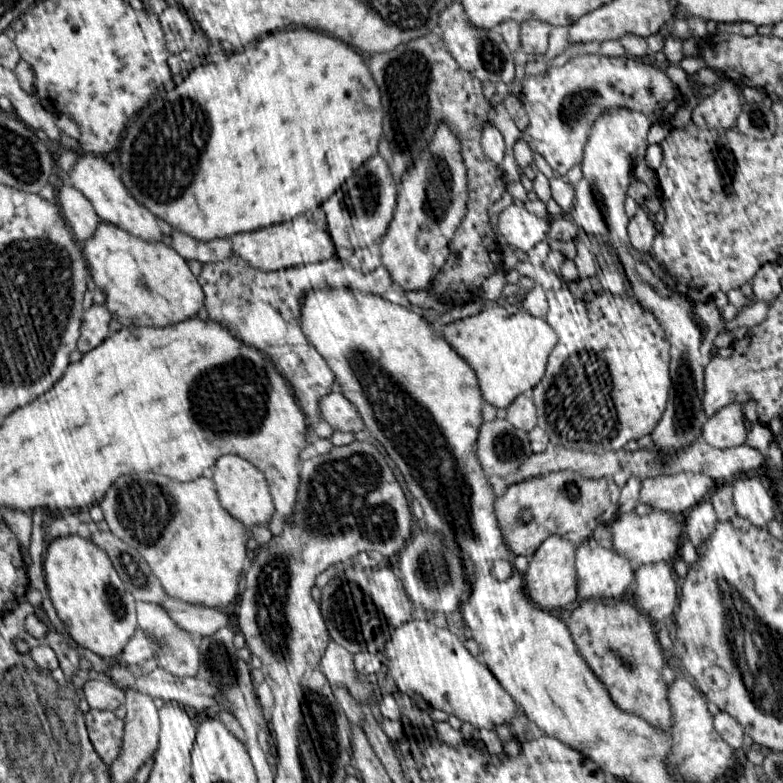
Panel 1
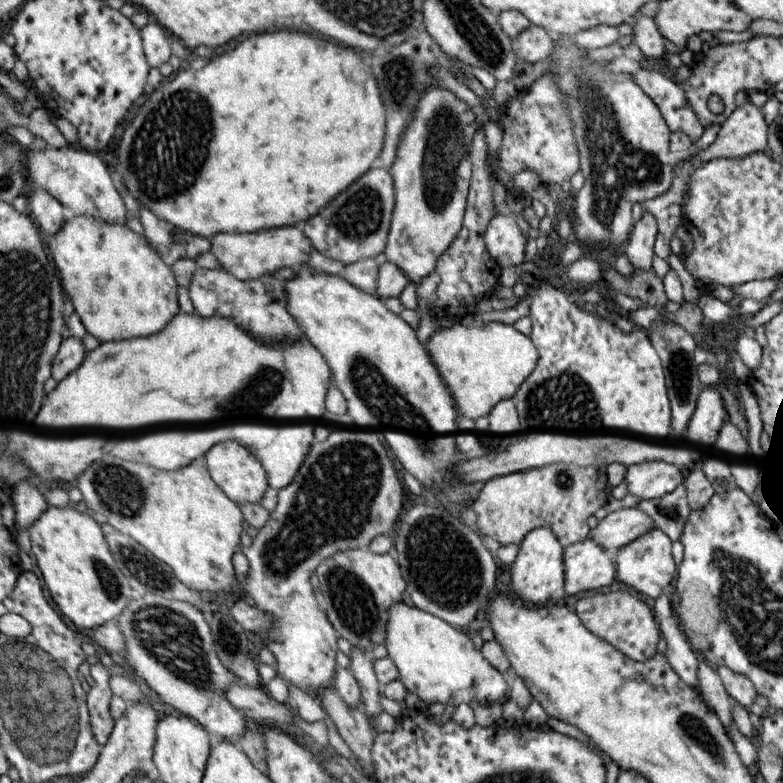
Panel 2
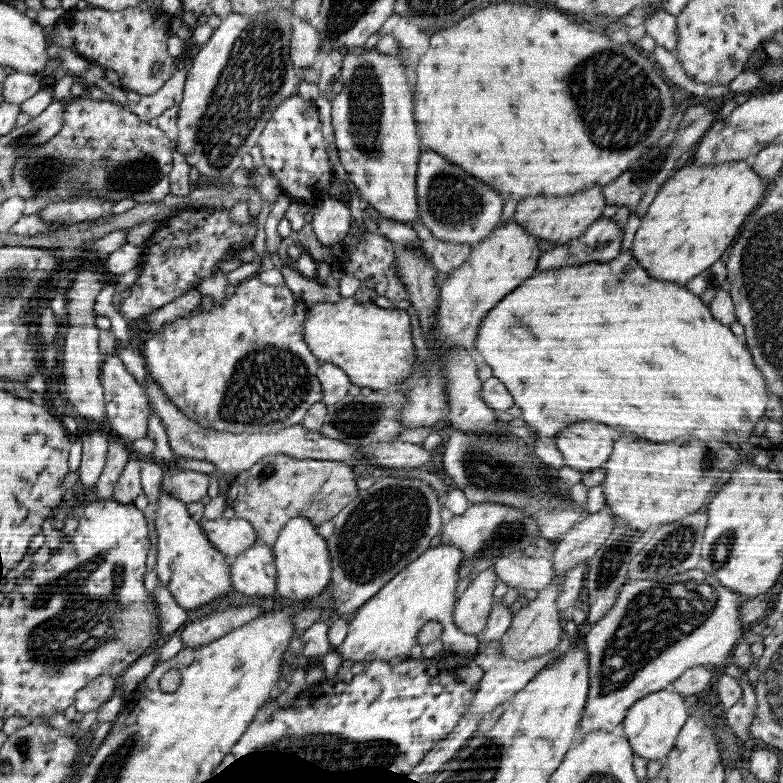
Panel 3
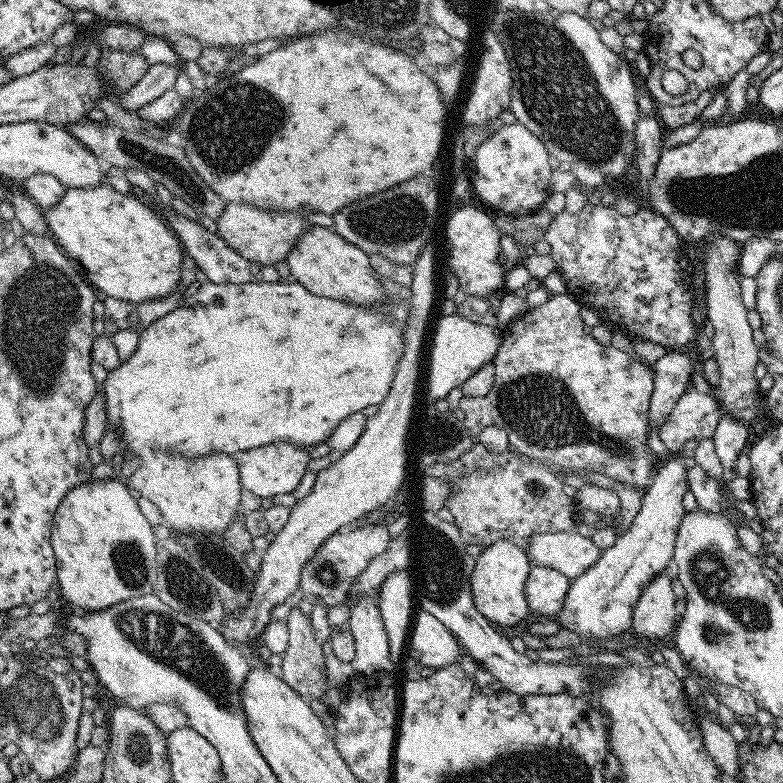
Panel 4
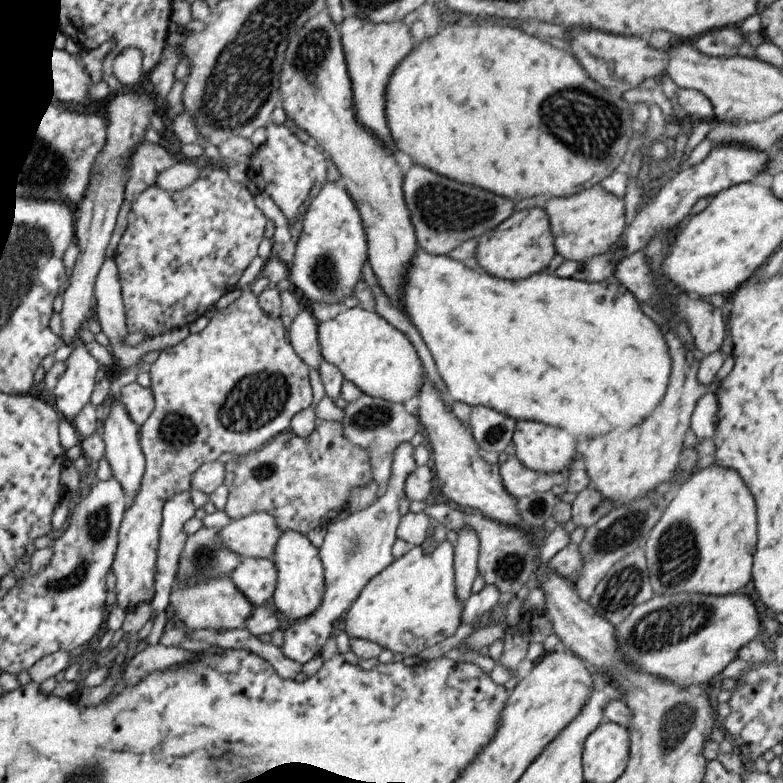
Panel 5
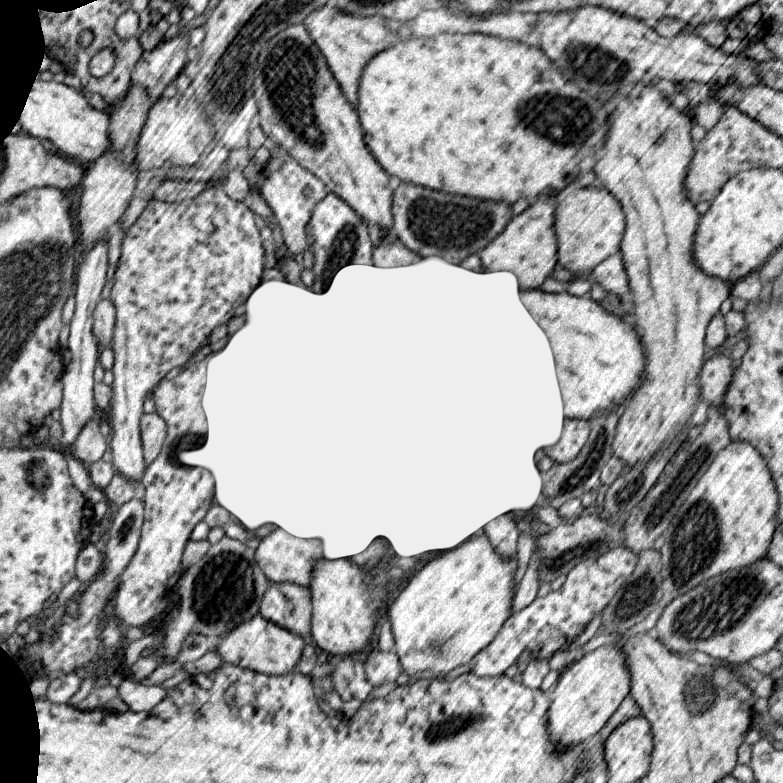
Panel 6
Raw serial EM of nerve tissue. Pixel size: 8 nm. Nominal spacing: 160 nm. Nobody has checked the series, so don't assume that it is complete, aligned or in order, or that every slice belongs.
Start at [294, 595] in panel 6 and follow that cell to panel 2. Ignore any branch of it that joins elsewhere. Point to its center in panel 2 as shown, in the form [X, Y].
[586, 567]

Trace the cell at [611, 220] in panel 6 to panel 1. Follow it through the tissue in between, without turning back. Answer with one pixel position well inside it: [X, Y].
[293, 245]

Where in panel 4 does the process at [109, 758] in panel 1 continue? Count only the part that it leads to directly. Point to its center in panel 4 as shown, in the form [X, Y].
[91, 764]

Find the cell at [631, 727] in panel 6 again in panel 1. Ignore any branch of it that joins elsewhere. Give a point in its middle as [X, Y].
[171, 777]

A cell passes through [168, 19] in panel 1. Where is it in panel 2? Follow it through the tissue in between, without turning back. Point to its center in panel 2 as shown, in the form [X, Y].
[158, 48]

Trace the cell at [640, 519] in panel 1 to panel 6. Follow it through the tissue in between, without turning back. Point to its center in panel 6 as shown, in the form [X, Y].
[289, 555]

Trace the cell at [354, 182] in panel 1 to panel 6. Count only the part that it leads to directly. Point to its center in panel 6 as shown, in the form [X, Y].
[443, 229]

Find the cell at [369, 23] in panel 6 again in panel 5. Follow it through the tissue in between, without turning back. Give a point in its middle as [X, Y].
[372, 51]

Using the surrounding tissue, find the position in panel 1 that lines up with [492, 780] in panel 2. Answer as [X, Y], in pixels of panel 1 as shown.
[484, 782]

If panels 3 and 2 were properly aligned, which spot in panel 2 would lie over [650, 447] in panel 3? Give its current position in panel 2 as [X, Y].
[170, 463]

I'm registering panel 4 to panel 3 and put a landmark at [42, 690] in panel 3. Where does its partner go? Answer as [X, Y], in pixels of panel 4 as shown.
[779, 703]

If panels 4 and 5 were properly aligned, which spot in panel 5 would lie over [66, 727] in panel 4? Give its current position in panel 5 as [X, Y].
[739, 730]

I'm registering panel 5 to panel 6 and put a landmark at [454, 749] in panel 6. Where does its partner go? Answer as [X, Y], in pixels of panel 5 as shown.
[419, 730]

